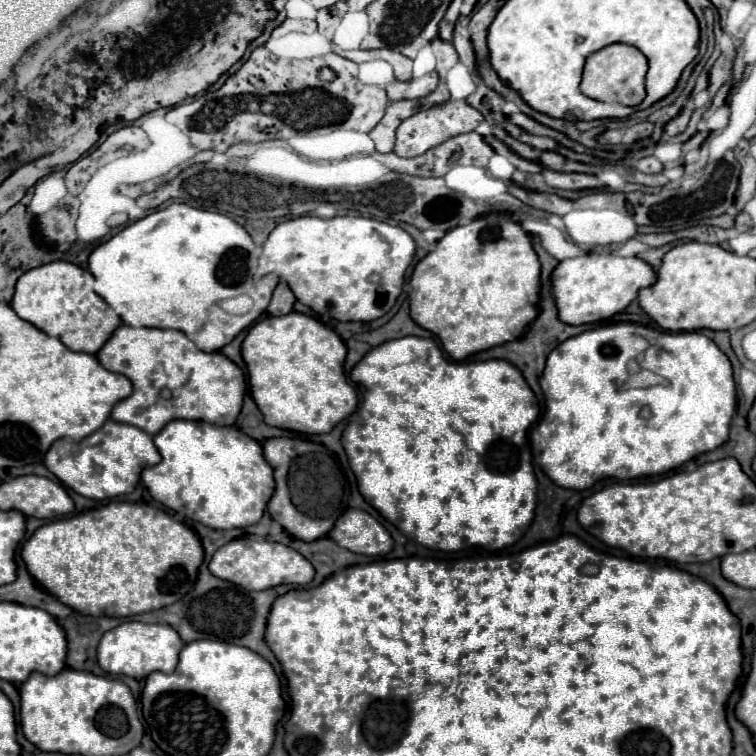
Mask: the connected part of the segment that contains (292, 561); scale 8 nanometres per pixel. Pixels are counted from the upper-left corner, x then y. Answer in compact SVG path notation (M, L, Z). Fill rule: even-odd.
M247 534L218 548L208 568L216 578L222 578L236 586L252 588L252 590L268 590L280 584L306 586L314 578L314 566L300 552L292 550L290 546L268 542L265 538Z

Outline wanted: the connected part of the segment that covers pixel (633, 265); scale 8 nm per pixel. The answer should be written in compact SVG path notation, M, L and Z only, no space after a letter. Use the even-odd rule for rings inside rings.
M582 254L562 260L552 272L552 292L558 306L558 316L566 324L590 324L612 318L626 310L638 296L640 288L648 288L656 282L652 266L640 258L622 258L616 254Z

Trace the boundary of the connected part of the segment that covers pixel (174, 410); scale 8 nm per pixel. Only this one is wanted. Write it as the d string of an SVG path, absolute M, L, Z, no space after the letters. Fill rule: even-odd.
M120 326L96 354L108 370L132 380L134 392L112 408L112 420L158 434L170 420L202 420L216 426L232 426L240 414L247 390L244 372L220 352L202 352L178 330Z

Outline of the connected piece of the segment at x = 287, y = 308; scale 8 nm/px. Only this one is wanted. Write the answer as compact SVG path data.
M284 280L278 282L274 294L272 294L272 300L270 300L270 306L268 306L268 312L272 316L284 316L288 312L292 312L292 306L294 306L296 298L292 294L292 290L288 288L288 284Z

